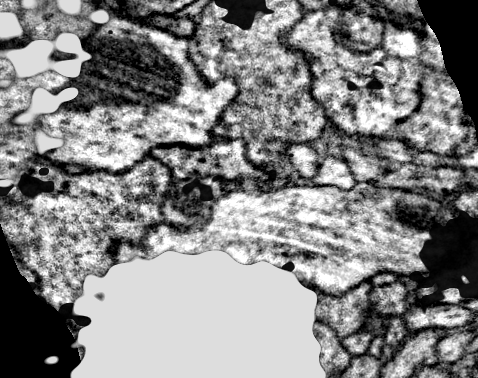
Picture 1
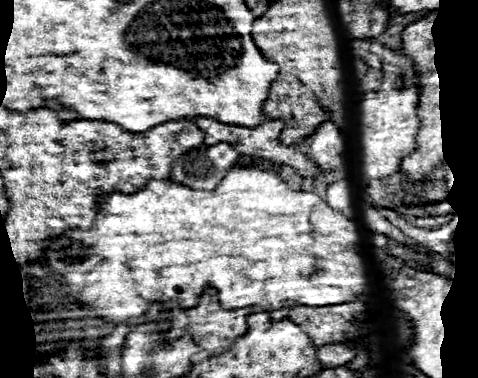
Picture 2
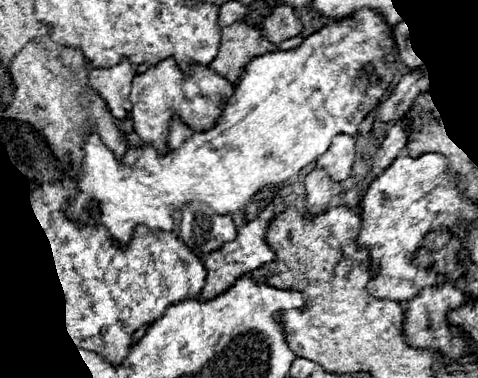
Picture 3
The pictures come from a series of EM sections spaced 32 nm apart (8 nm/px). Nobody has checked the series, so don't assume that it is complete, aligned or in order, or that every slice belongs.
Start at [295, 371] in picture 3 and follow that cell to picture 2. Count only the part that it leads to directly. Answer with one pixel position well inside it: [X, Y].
[259, 6]

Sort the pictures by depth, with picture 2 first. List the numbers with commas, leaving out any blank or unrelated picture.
2, 1, 3

